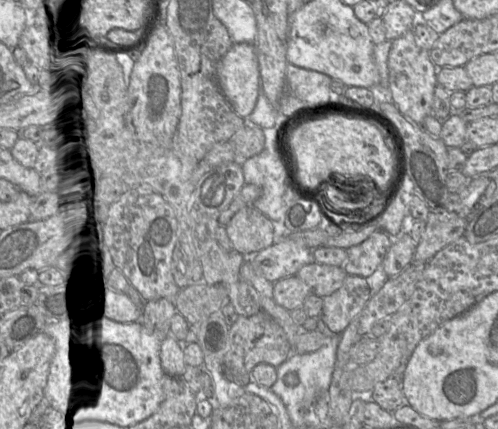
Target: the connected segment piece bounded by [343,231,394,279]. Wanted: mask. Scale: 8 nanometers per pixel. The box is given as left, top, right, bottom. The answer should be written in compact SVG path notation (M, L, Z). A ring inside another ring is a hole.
M383 232L373 233L360 245L347 249L347 260L343 270L349 276L369 279L379 270L393 243L392 238Z

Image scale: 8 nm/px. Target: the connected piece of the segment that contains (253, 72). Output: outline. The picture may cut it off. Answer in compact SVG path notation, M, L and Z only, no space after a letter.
M234 43L217 65L219 87L233 111L242 119L253 112L260 92L255 45Z

